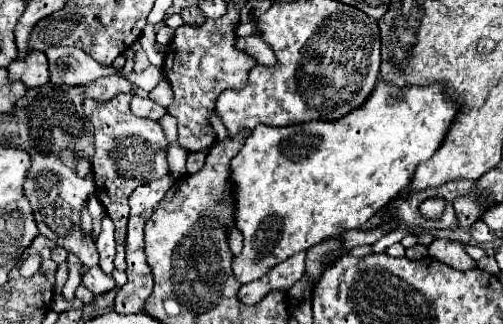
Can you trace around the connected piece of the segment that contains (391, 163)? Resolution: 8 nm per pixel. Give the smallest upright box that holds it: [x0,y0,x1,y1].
[231,80,457,284]

